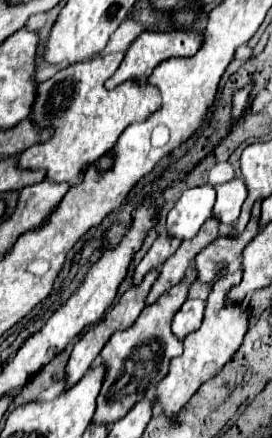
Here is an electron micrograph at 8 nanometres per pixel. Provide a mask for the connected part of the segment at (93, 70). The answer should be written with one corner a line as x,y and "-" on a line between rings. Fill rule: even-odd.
120,51
80,61
38,85
38,99
32,107
32,121
38,127
52,125
54,135
46,143
30,147
20,155
18,161
22,169
44,167
48,169
48,179
56,183
78,185
84,177
80,169
86,163
92,163
94,159
100,159
104,153
108,153
128,125
144,121
148,115
160,109
160,93
148,81
124,81
112,91
104,87
104,81
114,75
116,65
120,65
122,59
124,53

